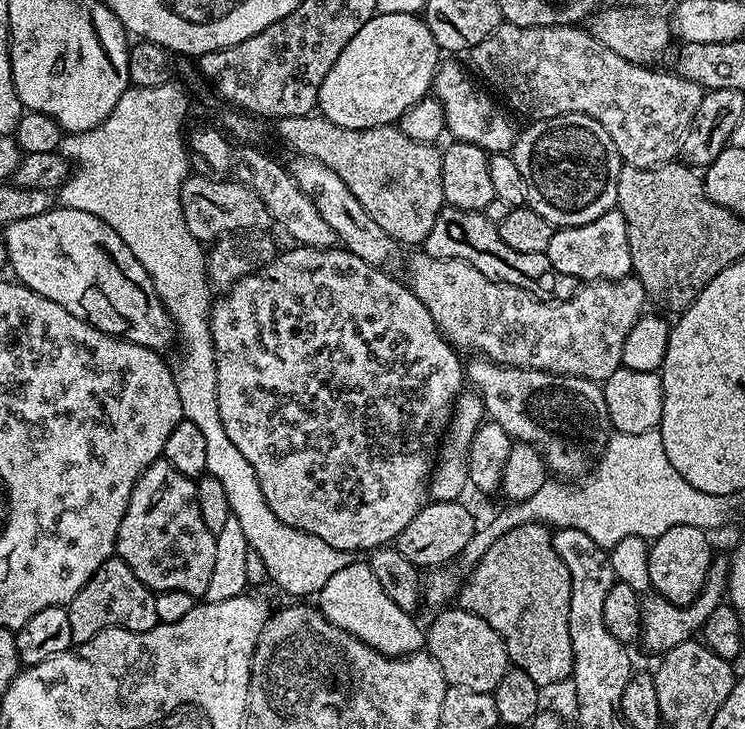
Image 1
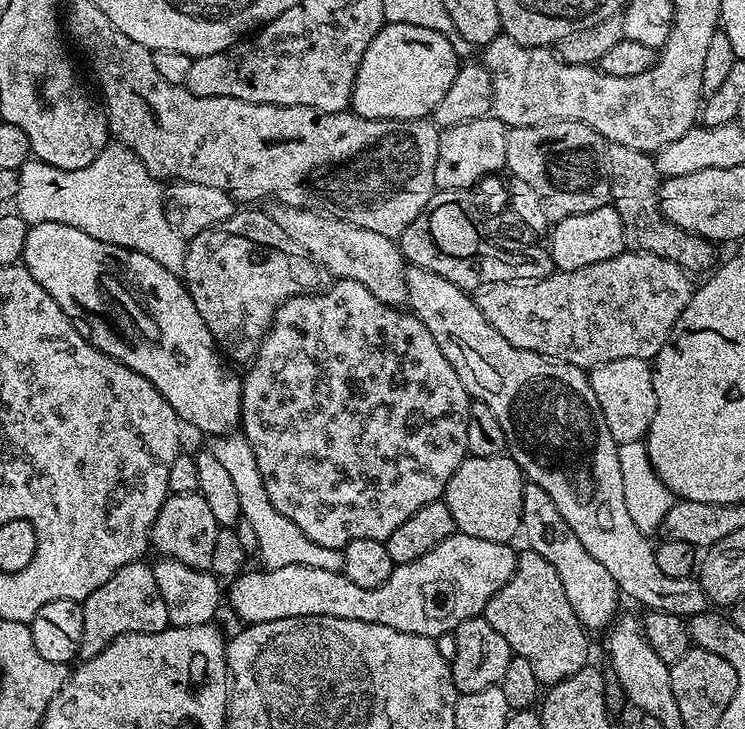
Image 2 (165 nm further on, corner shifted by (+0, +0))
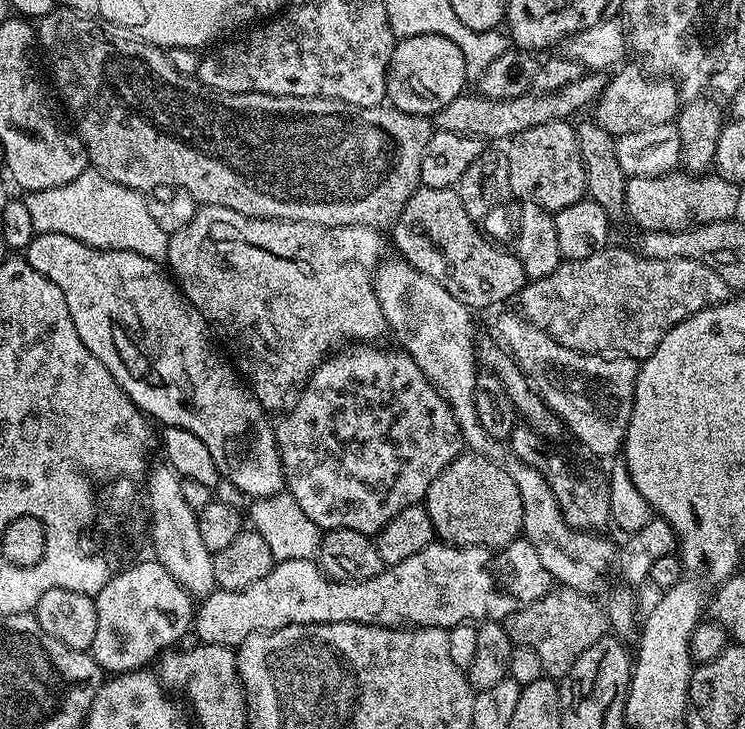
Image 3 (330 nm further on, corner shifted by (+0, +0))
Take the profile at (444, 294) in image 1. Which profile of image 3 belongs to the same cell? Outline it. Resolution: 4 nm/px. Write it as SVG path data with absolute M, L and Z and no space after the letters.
M609 246L598 254L590 254L590 258L564 260L554 274L525 283L518 297L519 311L524 319L550 334L562 346L570 346L570 350L619 354L643 362L647 356L654 354L654 350L658 350L658 342L662 342L662 338L666 338L678 322L729 300L728 284L722 282L710 266L690 262L690 258L646 258L628 248Z

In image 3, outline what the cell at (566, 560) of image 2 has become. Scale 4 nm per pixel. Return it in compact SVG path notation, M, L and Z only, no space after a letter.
M518 426L512 431L510 445L512 444L511 455L515 459L529 464L534 470L538 470L546 478L550 490L554 490L554 498L562 510L562 518L571 528L582 528L585 530L600 530L605 523L611 521L610 494L608 493L607 479L583 480L580 476L572 473L568 460L556 448L551 448L549 441L540 433L527 426Z

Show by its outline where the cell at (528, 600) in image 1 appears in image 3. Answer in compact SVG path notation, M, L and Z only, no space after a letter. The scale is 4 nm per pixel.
M563 586L553 587L542 598L530 602L530 606L507 616L502 623L513 645L521 644L538 654L544 676L548 678L565 676L583 652L590 650L590 646L609 631L608 616L596 598Z

